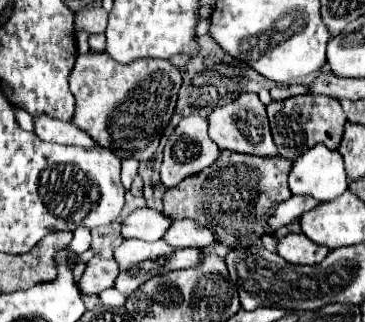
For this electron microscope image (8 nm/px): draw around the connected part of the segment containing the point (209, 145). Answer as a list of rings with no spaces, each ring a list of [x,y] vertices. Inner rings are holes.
[[[187,116],[179,122],[175,132],[169,136],[163,152],[163,166],[161,166],[161,182],[165,188],[177,186],[187,176],[199,174],[207,166],[211,166],[219,156],[217,144],[207,134],[207,118],[201,116]]]

